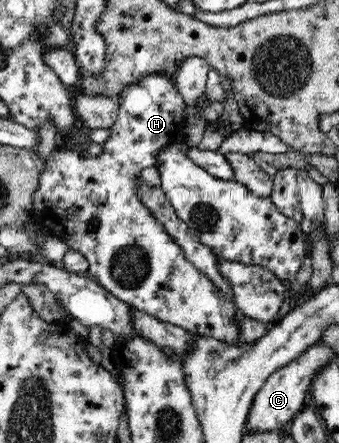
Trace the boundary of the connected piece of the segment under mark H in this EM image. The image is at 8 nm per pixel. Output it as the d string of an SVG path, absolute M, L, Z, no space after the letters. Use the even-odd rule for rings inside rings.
M165 73L150 74L140 81L125 85L119 95L119 110L115 124L109 129L109 138L98 157L83 157L77 146L67 148L58 142L39 176L39 188L33 194L31 222L46 233L59 236L68 249L79 251L87 259L91 278L111 295L132 308L151 314L154 318L179 326L192 335L215 338L227 345L238 345L240 326L236 322L236 306L213 284L206 274L193 265L175 239L139 200L137 186L143 169L155 167L159 151L182 141L186 104L175 81Z

